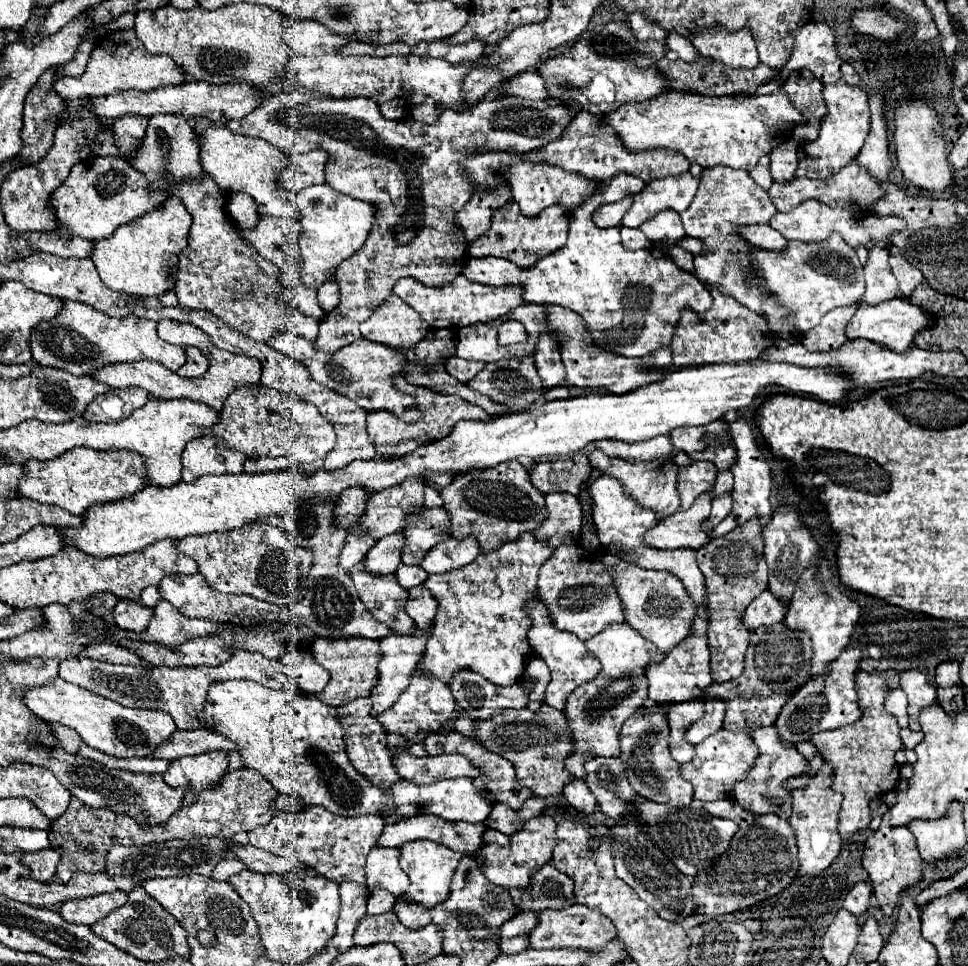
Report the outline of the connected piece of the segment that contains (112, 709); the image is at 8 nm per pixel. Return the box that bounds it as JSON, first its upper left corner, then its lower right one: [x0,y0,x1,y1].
[24,677,176,759]

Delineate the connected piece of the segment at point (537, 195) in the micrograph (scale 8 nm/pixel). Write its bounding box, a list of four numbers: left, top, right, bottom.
[509,158,598,215]

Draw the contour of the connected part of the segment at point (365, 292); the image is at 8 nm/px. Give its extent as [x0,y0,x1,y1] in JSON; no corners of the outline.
[226,91,574,351]

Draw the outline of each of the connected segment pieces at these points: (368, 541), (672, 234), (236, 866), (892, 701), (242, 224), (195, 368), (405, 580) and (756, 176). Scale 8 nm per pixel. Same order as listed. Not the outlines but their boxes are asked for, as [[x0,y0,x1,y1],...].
[[340,535,378,569],[640,211,684,247],[212,859,246,881],[886,689,908,727],[226,192,258,229],[177,346,208,378],[396,565,428,589],[750,157,772,189]]

